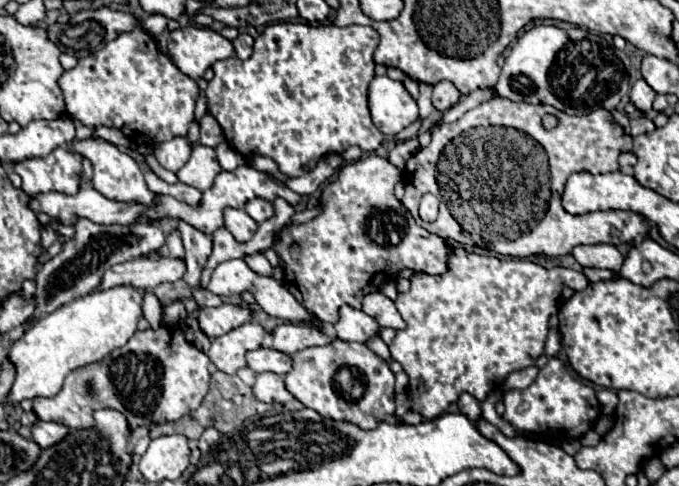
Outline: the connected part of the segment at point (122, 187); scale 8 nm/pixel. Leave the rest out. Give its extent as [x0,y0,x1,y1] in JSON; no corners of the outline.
[69,136,155,206]

